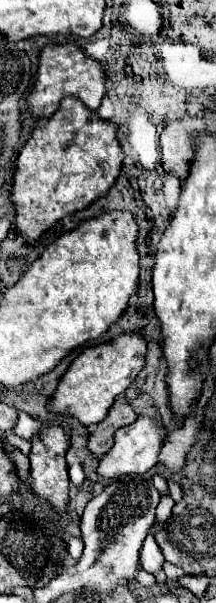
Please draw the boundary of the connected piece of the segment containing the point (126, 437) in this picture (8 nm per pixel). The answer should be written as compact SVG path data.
M138 417L134 423L118 429L114 433L114 445L108 453L100 457L96 473L104 479L116 479L122 475L136 475L136 473L146 473L150 467L158 463L158 455L162 449L162 433L154 417Z

